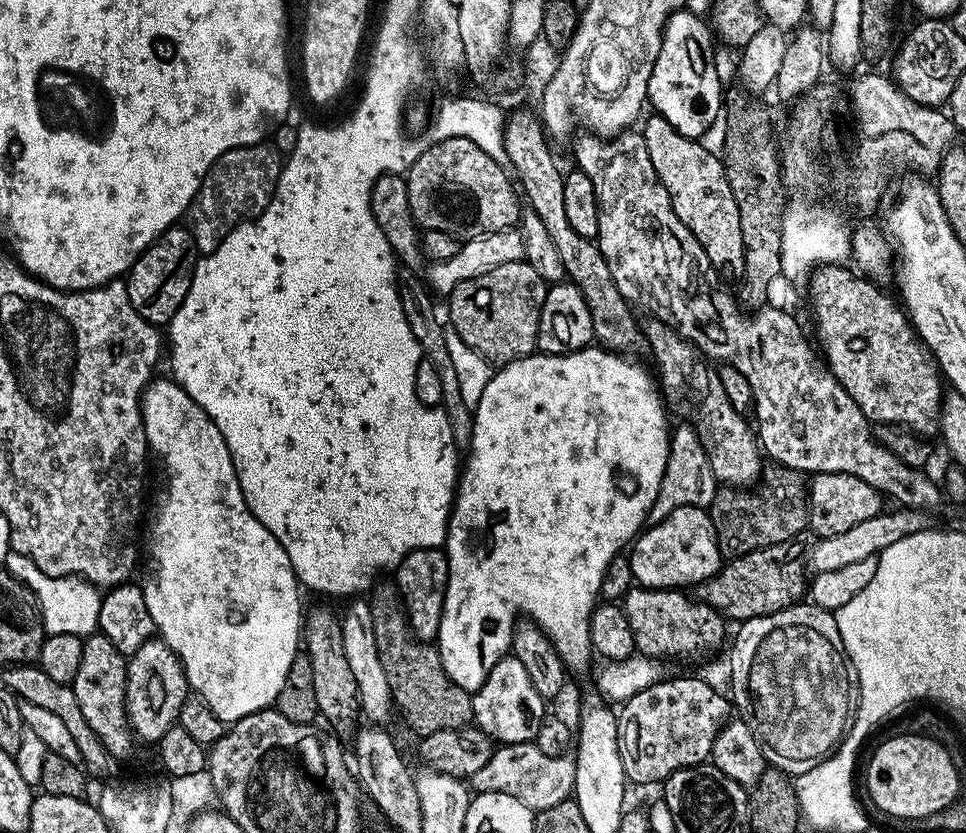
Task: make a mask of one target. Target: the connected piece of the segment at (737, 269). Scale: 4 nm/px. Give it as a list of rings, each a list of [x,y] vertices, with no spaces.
[[[652,114],[645,122],[642,135],[650,160],[654,162],[654,170],[670,194],[674,214],[678,214],[702,244],[714,270],[724,278],[743,276],[746,258],[742,254],[742,225],[738,223],[738,202],[732,197],[723,159],[703,148],[699,139],[678,134],[674,126],[658,114]]]

